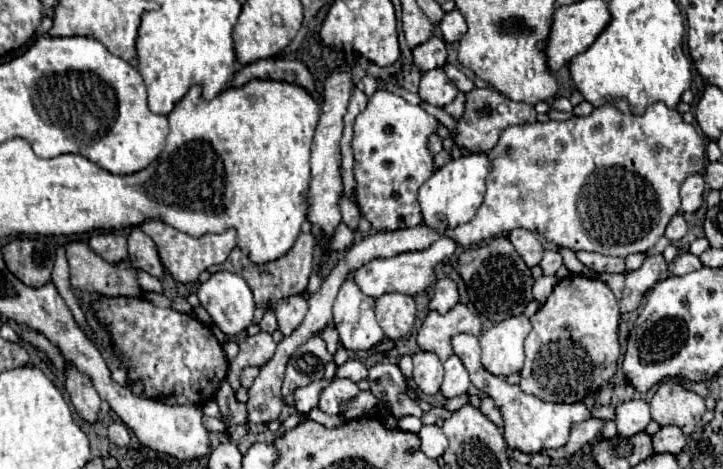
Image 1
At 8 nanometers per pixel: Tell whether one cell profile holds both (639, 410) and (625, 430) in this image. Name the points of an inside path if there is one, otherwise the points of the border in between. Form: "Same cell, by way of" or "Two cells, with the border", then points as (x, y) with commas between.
Same cell, by way of (626, 421)

